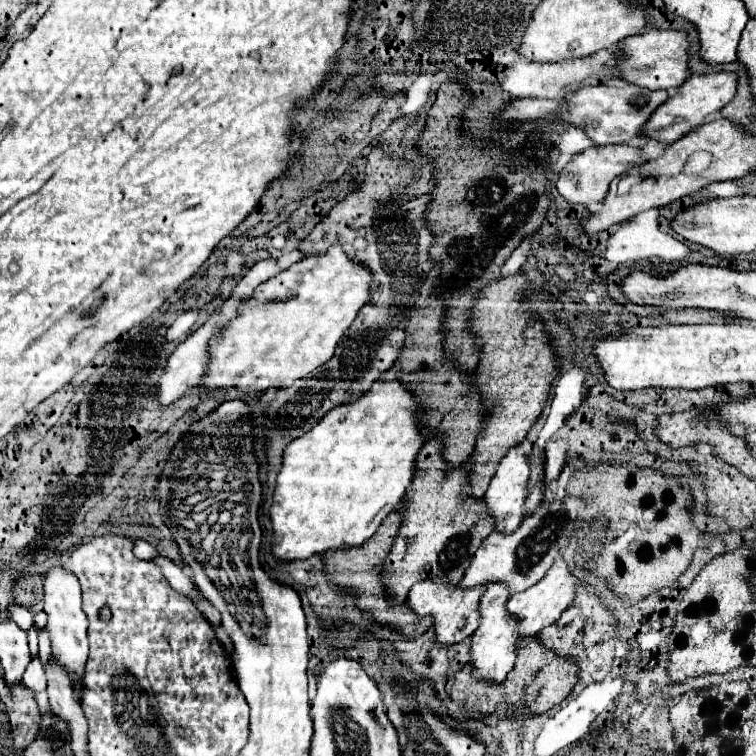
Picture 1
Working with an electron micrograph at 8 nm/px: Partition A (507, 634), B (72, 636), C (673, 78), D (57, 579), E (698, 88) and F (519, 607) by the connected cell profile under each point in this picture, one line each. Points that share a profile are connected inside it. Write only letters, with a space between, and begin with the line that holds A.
A
B D
C
E
F

